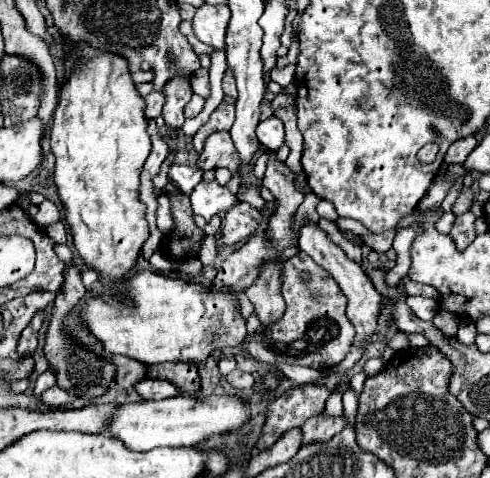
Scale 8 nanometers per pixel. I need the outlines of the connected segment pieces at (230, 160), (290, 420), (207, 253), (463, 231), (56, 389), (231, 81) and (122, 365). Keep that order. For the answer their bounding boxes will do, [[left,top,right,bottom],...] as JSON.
[[198,132,240,196],[256,383,332,450],[200,236,218,266],[450,214,472,250],[42,384,70,406],[222,70,238,99],[112,356,146,388]]

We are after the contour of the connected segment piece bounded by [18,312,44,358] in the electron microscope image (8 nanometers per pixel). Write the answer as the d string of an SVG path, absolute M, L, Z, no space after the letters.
M38 312L32 322L26 326L26 330L22 332L22 338L18 342L18 356L20 358L26 358L26 356L32 356L38 348L38 330L44 322L44 312Z

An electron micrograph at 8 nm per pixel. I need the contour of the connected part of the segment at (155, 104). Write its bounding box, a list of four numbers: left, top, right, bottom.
[146,92,164,118]

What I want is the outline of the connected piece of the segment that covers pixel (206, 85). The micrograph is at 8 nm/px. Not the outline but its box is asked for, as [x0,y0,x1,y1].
[190,68,210,98]

